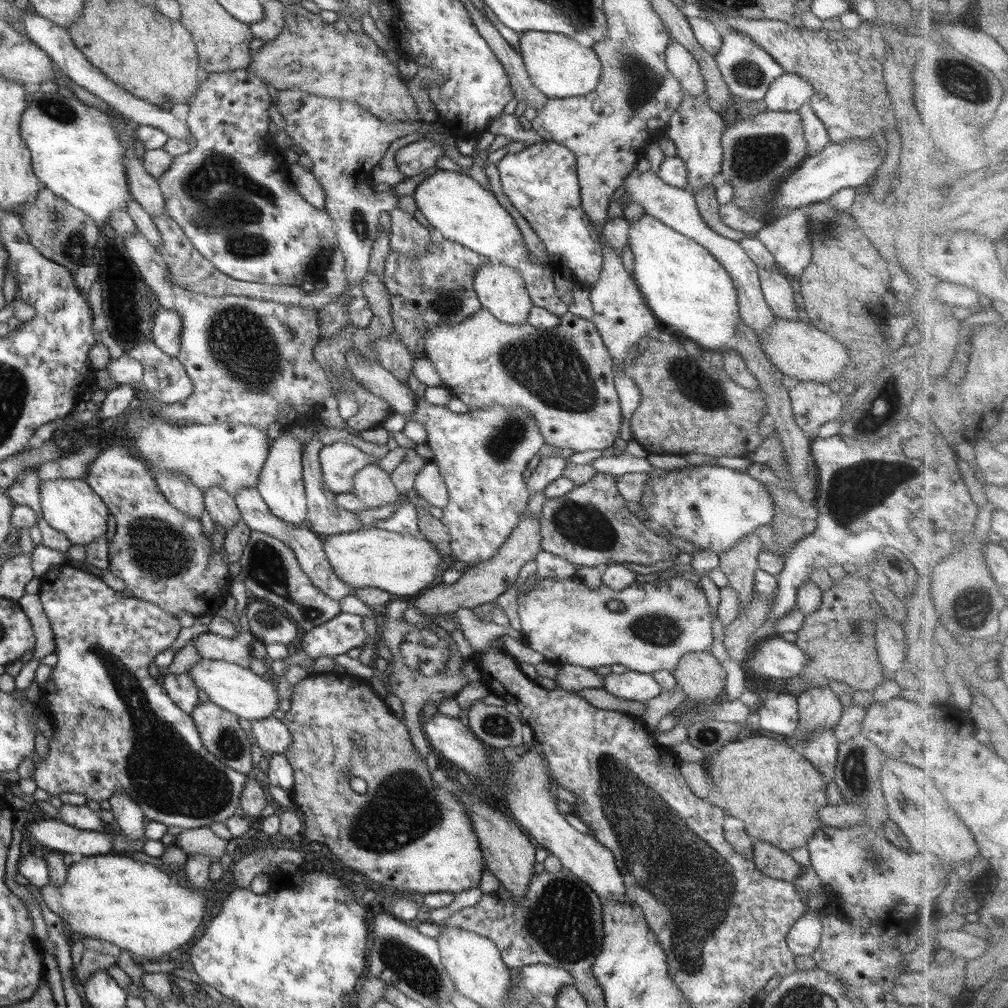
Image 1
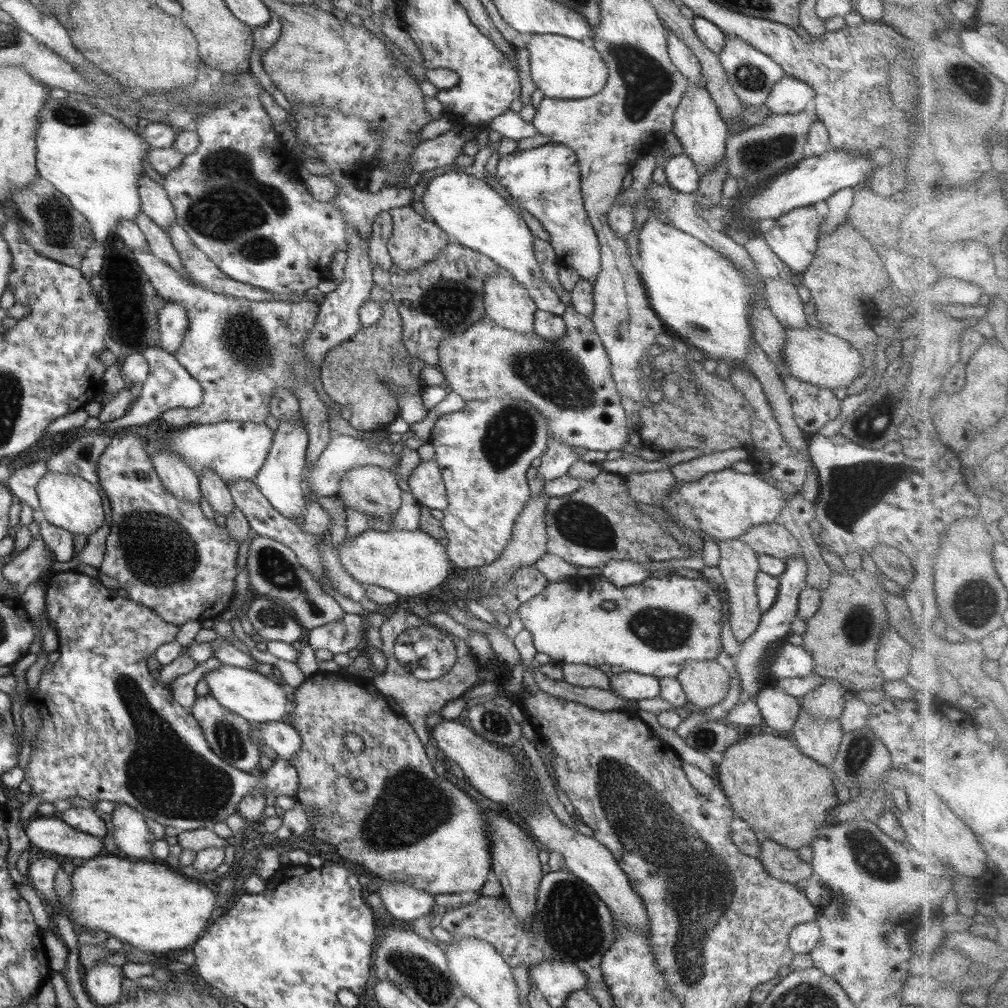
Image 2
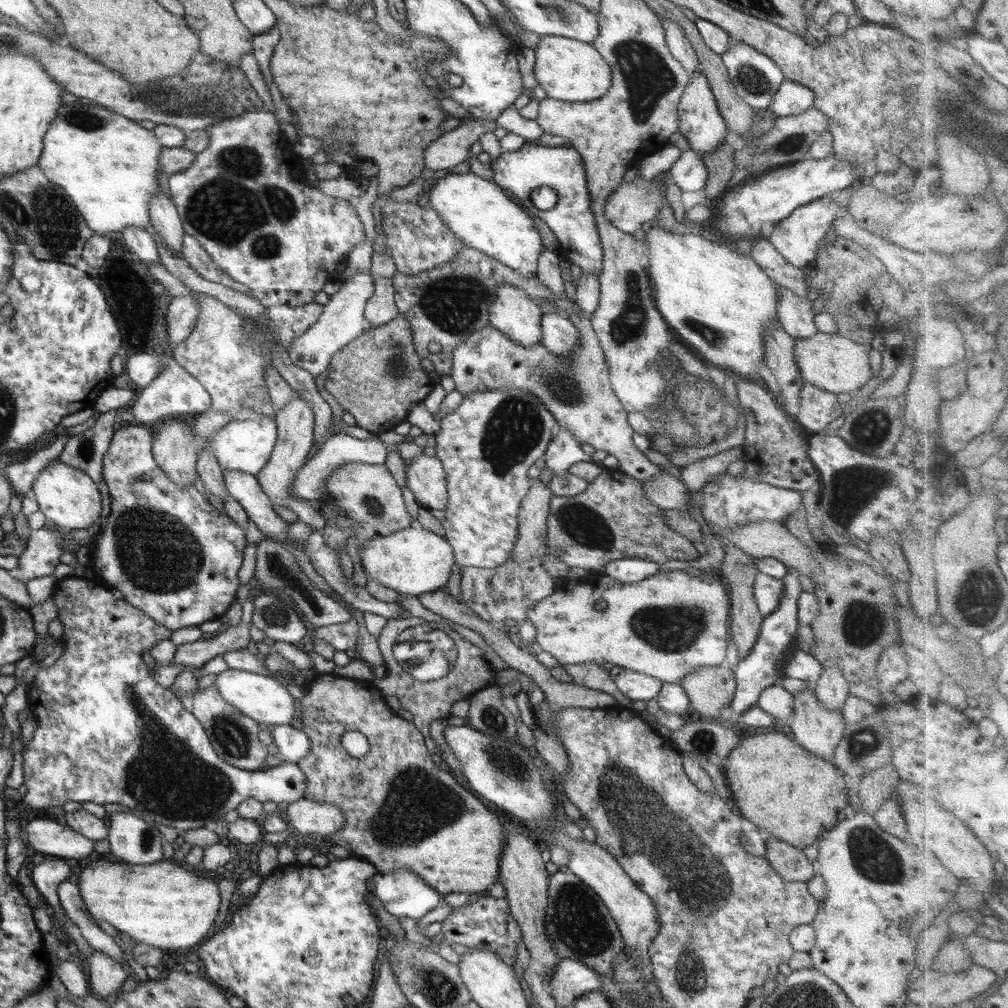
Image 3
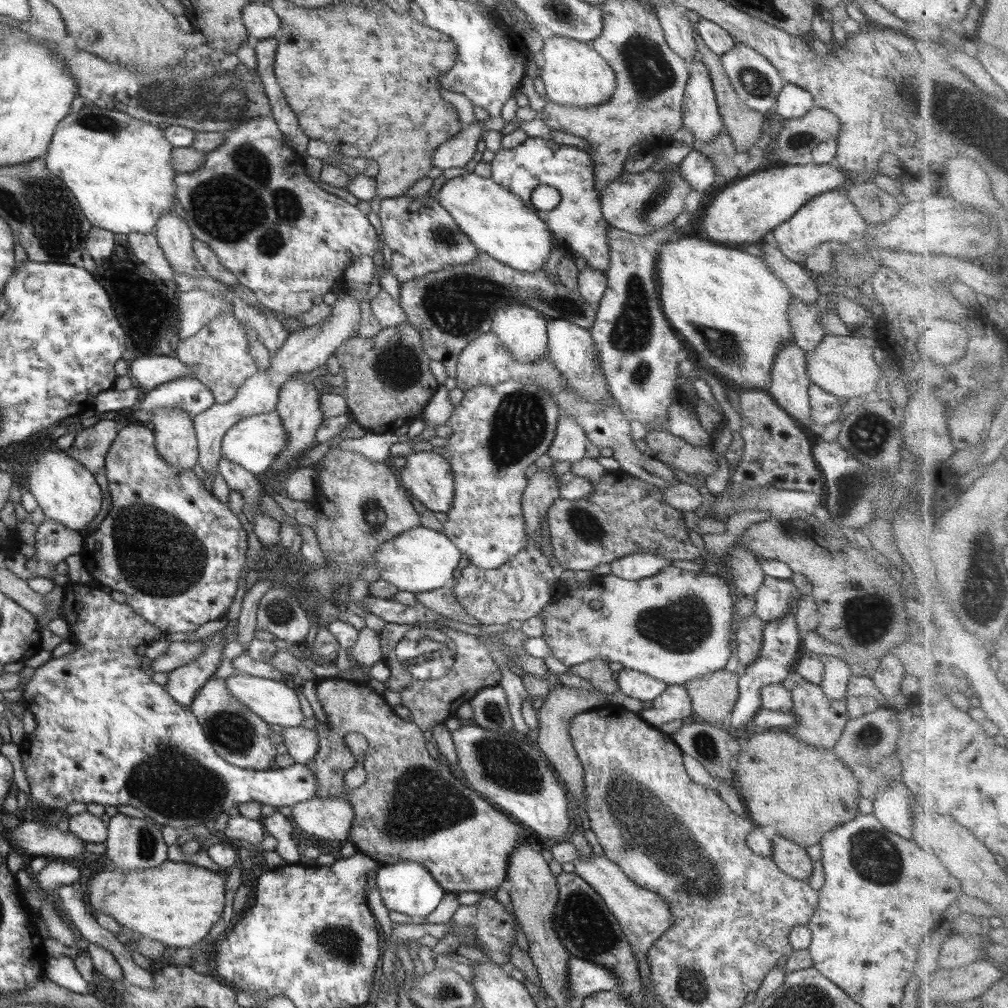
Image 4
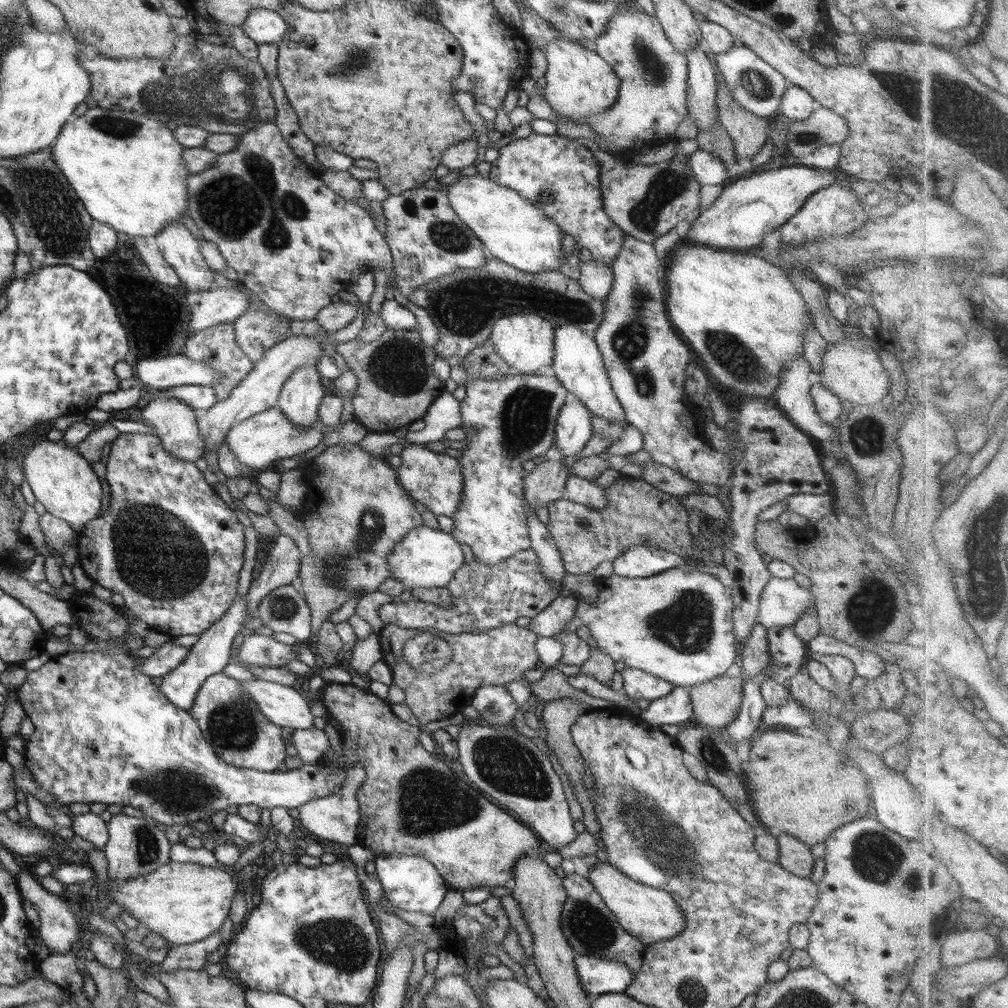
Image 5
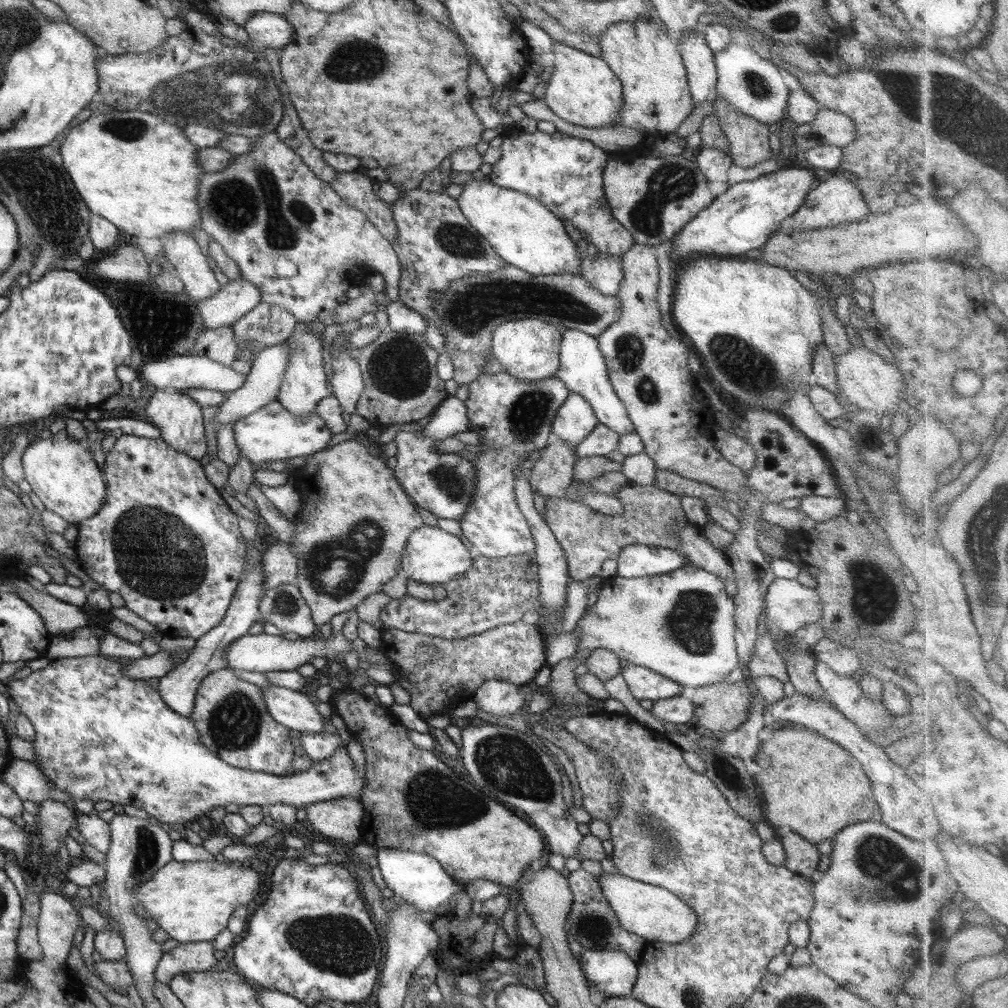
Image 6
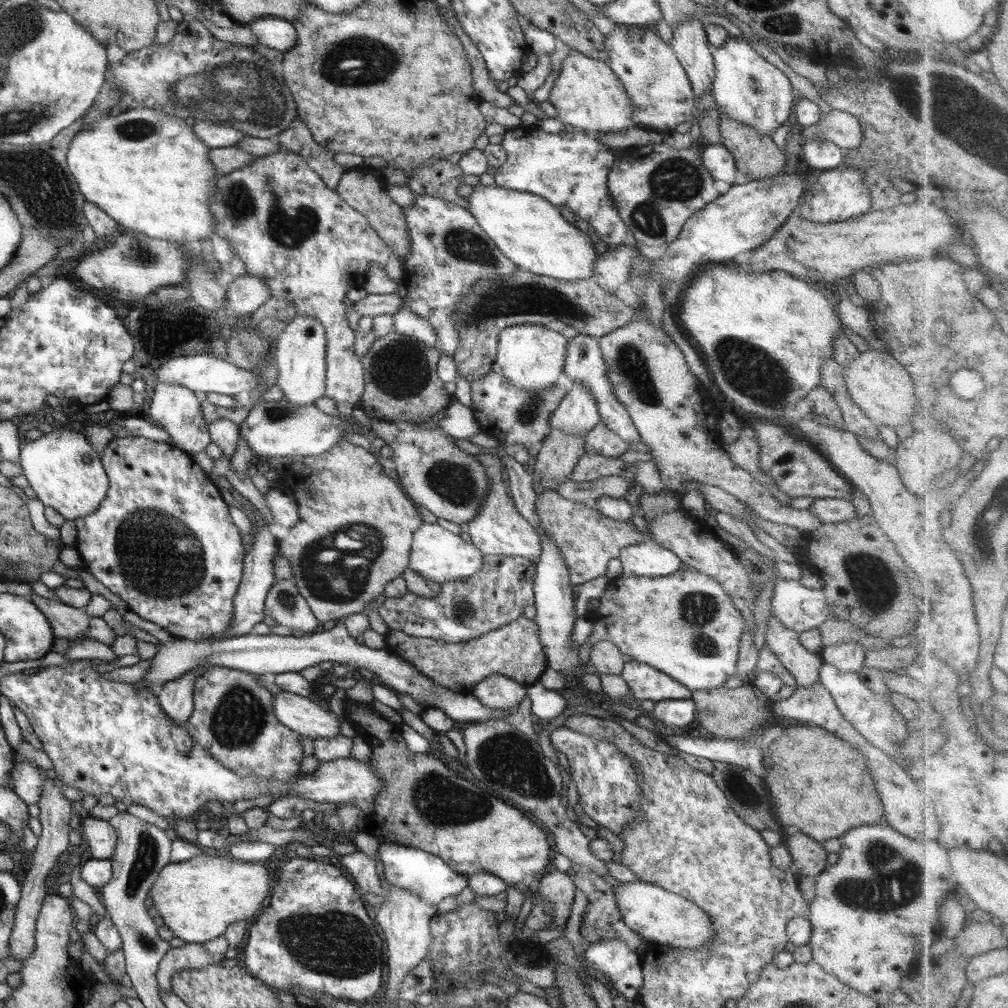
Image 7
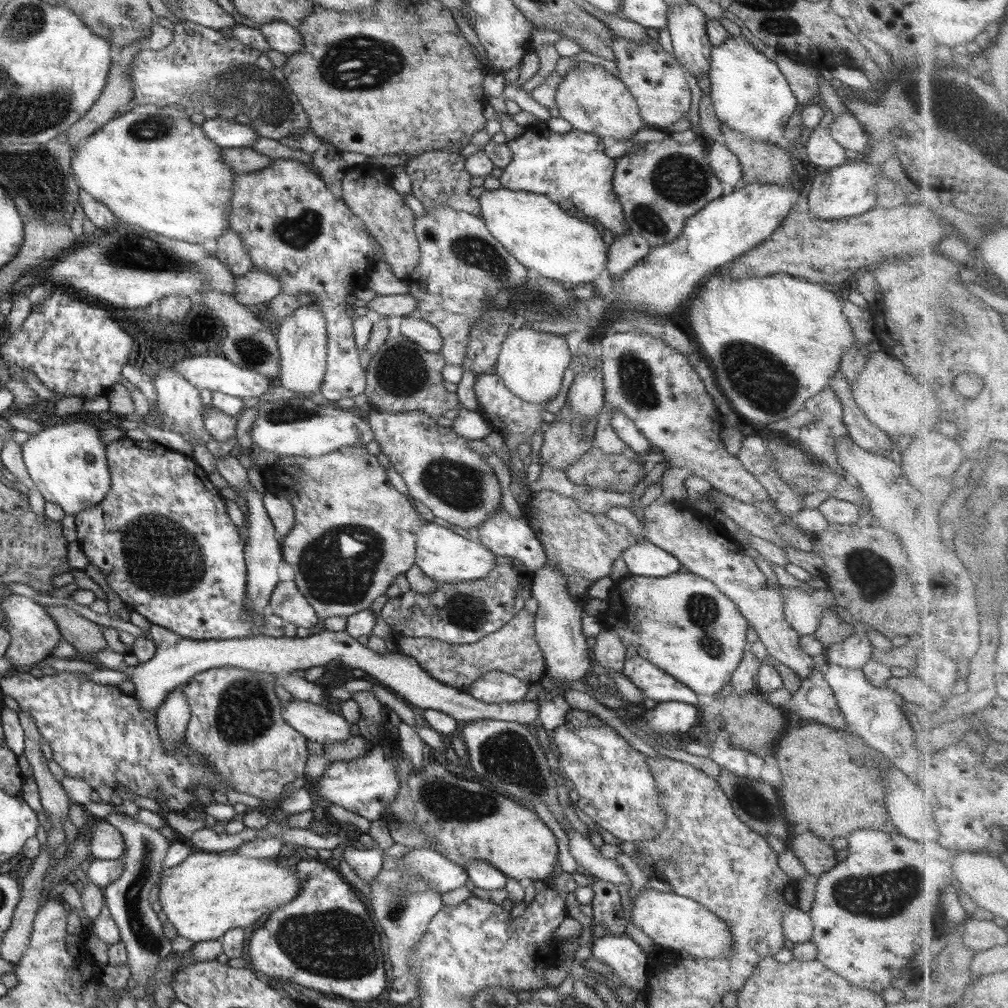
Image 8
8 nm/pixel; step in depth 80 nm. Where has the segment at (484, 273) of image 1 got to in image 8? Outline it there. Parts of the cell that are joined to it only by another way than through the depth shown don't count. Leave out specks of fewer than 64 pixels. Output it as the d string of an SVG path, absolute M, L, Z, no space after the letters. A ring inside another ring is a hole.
M522 327L505 336L493 372L500 376L516 396L526 402L547 404L560 392L564 372L570 363L571 354L566 338Z

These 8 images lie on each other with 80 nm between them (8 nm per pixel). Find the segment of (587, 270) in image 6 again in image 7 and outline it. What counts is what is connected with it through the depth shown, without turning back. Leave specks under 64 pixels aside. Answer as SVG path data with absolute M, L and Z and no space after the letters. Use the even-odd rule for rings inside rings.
M622 245L608 249L593 260L593 278L606 285L608 292L615 292L624 282L629 282L631 262L640 251L636 245Z

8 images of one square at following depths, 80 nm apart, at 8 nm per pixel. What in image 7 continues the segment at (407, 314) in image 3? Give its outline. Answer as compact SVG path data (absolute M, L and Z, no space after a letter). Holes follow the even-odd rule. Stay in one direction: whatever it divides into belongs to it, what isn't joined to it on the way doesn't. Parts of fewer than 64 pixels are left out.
M520 268L503 279L481 280L471 286L470 294L460 300L458 310L454 312L458 346L452 358L457 365L457 380L472 382L476 377L488 374L495 365L499 332L515 324L548 326L553 320L560 319L578 332L598 339L635 318L648 319L664 330L662 314L662 306L658 310L637 310L627 306L617 296L607 294L593 277L565 281L532 274Z

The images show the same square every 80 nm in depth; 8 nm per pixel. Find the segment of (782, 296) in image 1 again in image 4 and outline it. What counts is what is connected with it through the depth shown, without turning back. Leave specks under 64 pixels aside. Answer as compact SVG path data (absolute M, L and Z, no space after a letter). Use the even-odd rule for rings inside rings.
M796 297L790 302L788 321L790 321L793 341L806 353L816 348L816 345L824 338L826 332L818 322L818 315L828 308L830 306L826 306L822 298L816 304L804 304Z

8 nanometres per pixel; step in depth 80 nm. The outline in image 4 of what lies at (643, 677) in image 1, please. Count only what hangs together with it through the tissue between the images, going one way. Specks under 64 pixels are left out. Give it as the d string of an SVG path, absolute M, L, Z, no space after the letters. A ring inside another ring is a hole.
M619 668L619 670L617 682L619 691L628 697L641 700L642 703L646 700L653 701L668 688L664 682L655 680L642 672L626 668Z

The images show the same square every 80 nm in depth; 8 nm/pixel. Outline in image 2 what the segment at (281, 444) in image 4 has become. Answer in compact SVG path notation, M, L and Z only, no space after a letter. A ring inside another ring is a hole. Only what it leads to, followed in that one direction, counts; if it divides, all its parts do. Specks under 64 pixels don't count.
M228 421L218 424L189 425L179 431L172 431L172 427L158 422L145 429L145 433L151 451L157 450L157 446L162 444L181 456L199 477L205 468L209 468L227 485L235 480L255 480L272 447L274 436L266 424Z

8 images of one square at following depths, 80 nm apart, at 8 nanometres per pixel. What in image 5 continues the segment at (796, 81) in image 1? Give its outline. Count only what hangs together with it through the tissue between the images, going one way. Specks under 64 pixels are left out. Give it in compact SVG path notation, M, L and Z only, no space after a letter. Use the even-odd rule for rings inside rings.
M799 86L787 88L782 95L778 112L791 121L806 120L821 104Z

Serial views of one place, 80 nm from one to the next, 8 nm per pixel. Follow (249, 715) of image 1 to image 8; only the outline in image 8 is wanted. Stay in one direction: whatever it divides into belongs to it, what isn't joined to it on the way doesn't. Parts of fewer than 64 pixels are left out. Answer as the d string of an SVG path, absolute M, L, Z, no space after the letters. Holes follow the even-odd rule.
M293 699L282 703L282 719L302 736L320 744L341 743L350 734L350 722L321 704Z

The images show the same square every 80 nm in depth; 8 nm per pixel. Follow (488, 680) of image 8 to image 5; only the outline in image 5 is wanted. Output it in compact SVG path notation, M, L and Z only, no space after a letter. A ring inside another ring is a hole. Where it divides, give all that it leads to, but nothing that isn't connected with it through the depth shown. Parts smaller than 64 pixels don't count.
M504 685L478 688L470 705L480 713L490 727L513 726L519 708Z

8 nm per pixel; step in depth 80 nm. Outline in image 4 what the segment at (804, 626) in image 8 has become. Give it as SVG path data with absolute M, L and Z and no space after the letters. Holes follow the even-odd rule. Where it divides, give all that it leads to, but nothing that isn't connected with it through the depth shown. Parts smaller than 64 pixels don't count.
M764 575L754 597L754 612L765 623L782 618L791 609L792 602L802 595L804 594L801 594L790 580L778 580L778 578L773 576Z

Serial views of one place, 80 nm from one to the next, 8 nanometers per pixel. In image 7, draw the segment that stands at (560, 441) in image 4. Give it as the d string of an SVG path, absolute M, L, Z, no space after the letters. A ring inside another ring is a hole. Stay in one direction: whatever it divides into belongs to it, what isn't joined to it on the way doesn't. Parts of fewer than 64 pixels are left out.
M575 382L558 408L550 415L549 425L566 434L586 434L600 420L592 393L581 382Z

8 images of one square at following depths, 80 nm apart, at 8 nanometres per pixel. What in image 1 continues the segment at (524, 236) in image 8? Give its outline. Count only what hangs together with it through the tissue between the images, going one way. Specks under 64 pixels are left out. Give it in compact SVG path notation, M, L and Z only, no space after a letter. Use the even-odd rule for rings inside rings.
M440 169L420 183L414 192L414 200L418 210L446 240L482 254L490 261L503 262L515 268L525 280L525 287L534 306L546 308L558 319L568 312L568 306L562 302L552 280L544 280L543 265L528 261L528 248L522 233L491 190L484 190L474 178L466 174Z

